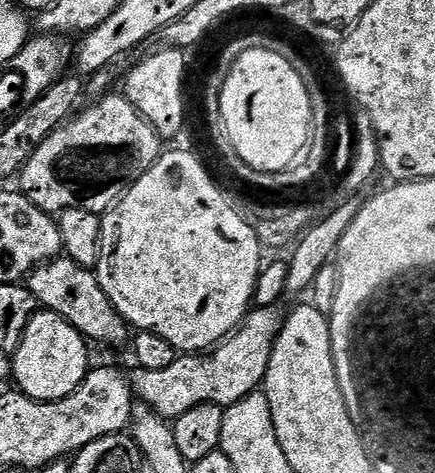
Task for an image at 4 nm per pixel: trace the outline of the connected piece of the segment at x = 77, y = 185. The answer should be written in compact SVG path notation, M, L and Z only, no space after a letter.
M109 92L93 101L89 110L81 109L71 120L65 121L30 156L18 175L19 189L38 208L59 216L66 210L82 209L103 215L119 202L121 196L148 171L162 153L162 139L156 129L130 104L120 92Z

